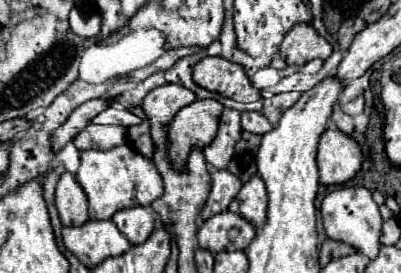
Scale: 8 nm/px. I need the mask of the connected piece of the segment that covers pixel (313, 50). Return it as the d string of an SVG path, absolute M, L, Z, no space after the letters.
M299 23L285 35L279 55L287 65L305 65L311 59L325 61L331 51L331 45L311 25Z

